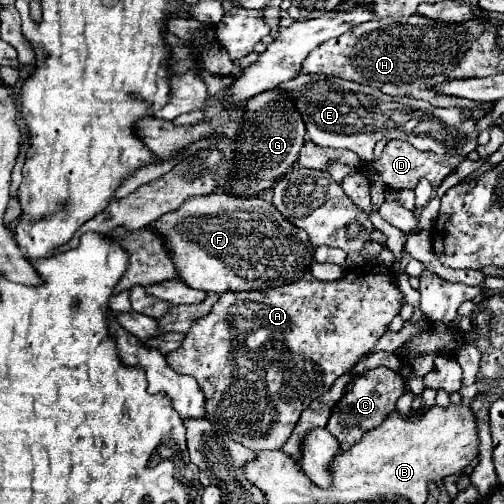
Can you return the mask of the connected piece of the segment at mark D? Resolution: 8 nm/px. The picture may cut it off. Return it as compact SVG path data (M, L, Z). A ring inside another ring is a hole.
M392 140L392 142L388 142L388 146L380 154L380 158L374 162L372 170L382 176L382 182L390 190L404 190L404 188L414 190L422 178L426 178L432 184L432 188L438 188L442 184L442 180L458 168L458 164L462 160L464 158L460 158L460 156L440 156L434 152L420 152L412 144Z

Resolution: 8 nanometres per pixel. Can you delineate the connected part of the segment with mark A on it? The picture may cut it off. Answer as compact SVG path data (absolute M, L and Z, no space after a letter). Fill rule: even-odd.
M366 262L362 266L346 270L346 274L340 280L334 280L334 282L320 282L314 276L310 276L310 272L308 272L304 278L300 278L300 280L296 280L292 284L280 286L280 288L262 288L262 290L254 290L254 292L224 292L220 296L220 300L214 304L212 312L202 316L202 318L198 318L192 324L192 328L186 334L182 346L166 356L166 364L172 370L176 370L178 374L192 374L196 378L198 386L202 388L202 392L206 396L206 420L210 420L214 424L214 428L218 428L218 432L226 432L226 436L230 436L232 440L244 444L252 452L280 450L286 444L286 440L290 438L290 434L292 434L302 410L312 400L316 400L318 396L328 392L338 376L342 376L346 370L350 370L366 352L370 352L374 348L378 338L384 334L386 326L392 322L394 316L398 316L400 300L402 300L402 292L394 284L394 276L392 276L390 268L384 268L384 266L372 264L372 262Z

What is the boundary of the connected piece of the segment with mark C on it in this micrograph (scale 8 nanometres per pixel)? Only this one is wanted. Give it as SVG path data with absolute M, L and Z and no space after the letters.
M384 366L374 368L374 370L368 370L368 372L356 376L350 382L344 398L334 406L326 430L330 430L330 434L336 436L336 440L340 442L340 448L342 450L348 450L356 442L360 442L360 438L368 430L380 426L386 420L386 416L390 412L394 412L396 400L402 394L404 394L404 380L396 372L392 372L392 370L384 368Z

